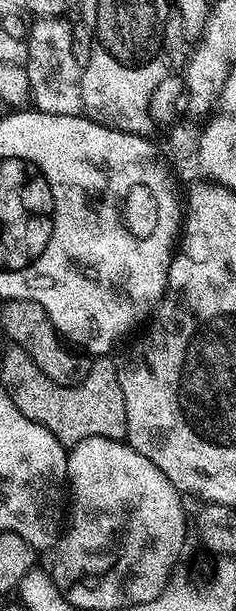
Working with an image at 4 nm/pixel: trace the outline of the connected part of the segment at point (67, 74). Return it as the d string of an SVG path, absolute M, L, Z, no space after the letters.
M37 17L31 23L28 31L28 60L26 69L30 80L30 102L35 109L43 114L53 114L54 116L77 116L84 110L84 100L82 98L82 88L80 87L80 76L82 64L74 60L74 44L72 43L72 26L64 23L63 17L46 18Z

